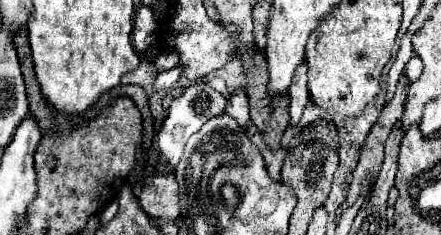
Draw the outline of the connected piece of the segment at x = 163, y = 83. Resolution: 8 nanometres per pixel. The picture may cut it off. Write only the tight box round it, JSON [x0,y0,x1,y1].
[153,68,179,92]

